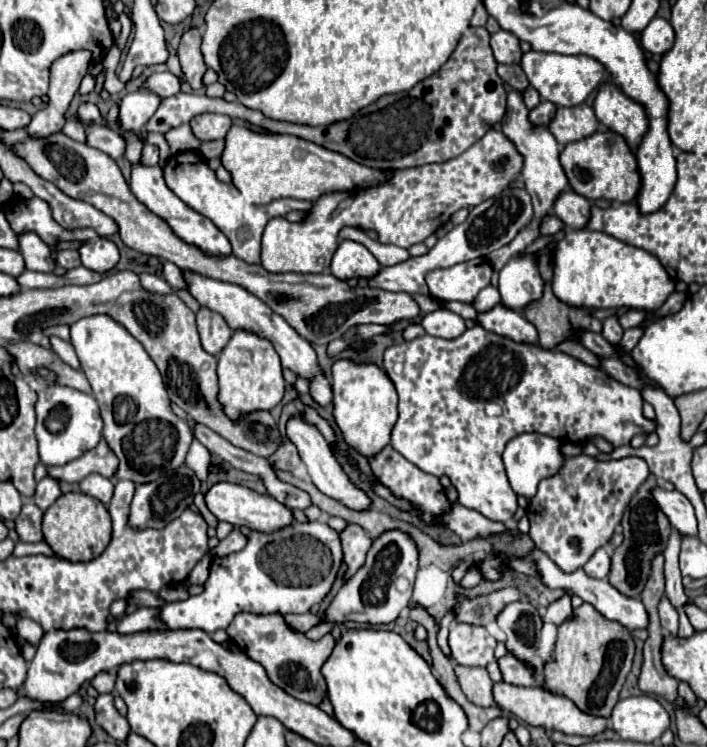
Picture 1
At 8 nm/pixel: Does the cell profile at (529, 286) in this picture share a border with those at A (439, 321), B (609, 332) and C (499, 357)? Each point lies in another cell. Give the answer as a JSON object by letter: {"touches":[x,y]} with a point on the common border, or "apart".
{"A":"apart","B":"apart","C":"apart"}

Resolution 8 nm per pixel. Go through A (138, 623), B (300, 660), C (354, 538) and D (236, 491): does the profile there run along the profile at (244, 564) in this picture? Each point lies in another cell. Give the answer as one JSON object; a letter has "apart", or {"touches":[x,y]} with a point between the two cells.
{"A":{"touches":[160,621]},"B":{"touches":[253,613]},"C":{"touches":[341,547]},"D":{"touches":[274,529]}}

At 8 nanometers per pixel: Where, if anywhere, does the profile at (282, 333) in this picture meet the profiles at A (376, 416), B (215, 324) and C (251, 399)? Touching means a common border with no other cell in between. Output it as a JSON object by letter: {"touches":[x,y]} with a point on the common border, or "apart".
{"A":{"touches":[333,387]},"B":{"touches":[220,314]},"C":{"touches":[267,339]}}

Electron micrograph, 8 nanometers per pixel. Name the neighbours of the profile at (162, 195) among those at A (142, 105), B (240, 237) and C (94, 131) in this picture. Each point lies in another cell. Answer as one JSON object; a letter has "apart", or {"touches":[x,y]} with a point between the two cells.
{"A":{"touches":[122,124]},"B":{"touches":[196,211]},"C":{"touches":[123,150]}}

